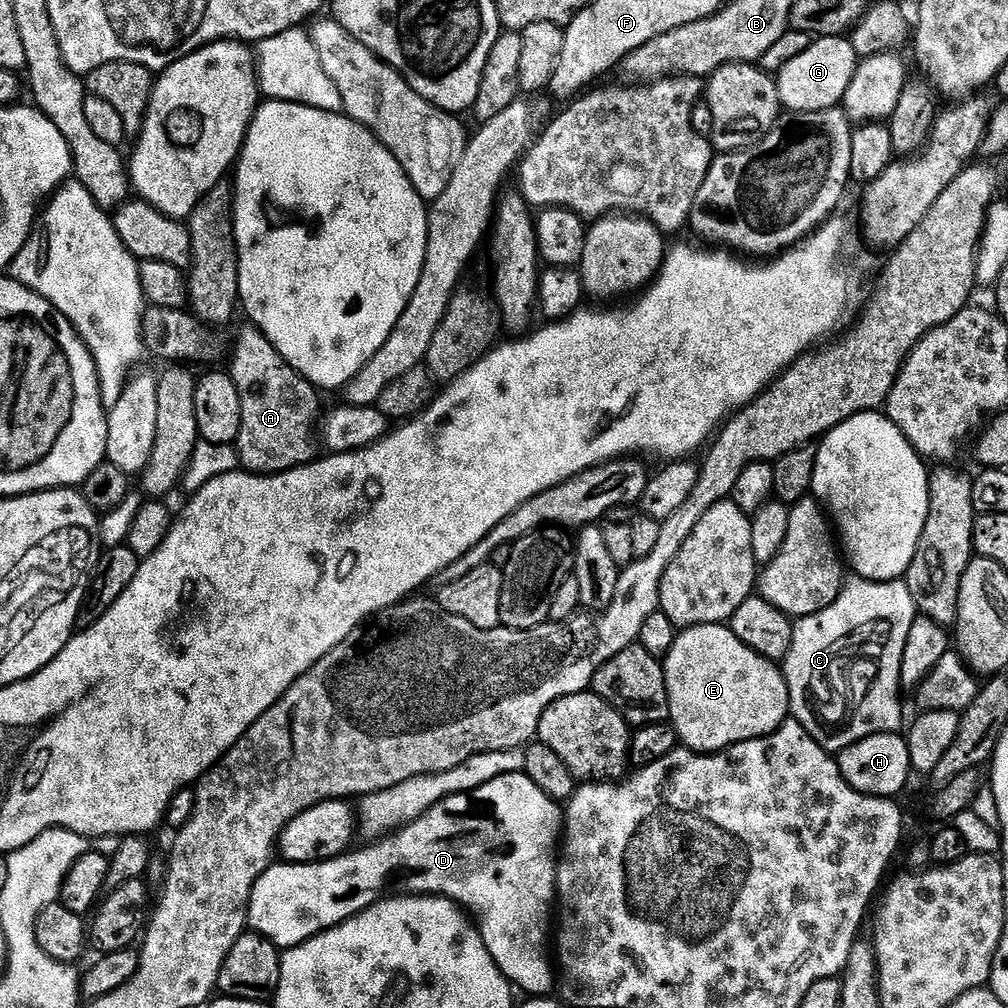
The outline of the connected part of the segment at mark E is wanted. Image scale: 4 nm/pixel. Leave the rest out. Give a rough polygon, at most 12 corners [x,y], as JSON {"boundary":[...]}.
{"boundary":[[726,624],[663,659],[669,721],[694,752],[787,720],[783,669]]}

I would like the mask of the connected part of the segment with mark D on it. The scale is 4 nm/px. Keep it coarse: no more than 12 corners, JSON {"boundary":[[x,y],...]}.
{"boundary":[[523,772],[369,848],[274,862],[249,929],[287,950],[389,894],[442,896],[529,997],[561,805]]}

